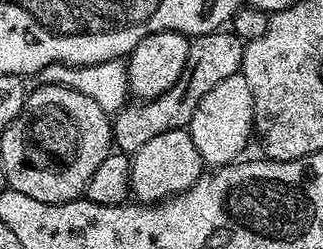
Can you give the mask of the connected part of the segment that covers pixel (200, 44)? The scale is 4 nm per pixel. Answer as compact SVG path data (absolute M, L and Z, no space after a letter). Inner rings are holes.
M215 31L213 33L202 33L193 38L188 51L188 63L184 63L184 71L180 71L180 79L164 91L164 95L156 95L150 101L127 104L118 110L112 117L112 141L121 152L127 155L133 153L148 139L156 135L164 135L164 131L176 131L187 128L204 95L212 91L212 87L228 75L236 75L242 68L242 51L244 43L232 31Z

